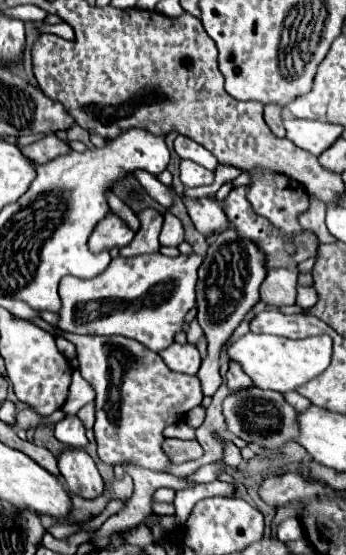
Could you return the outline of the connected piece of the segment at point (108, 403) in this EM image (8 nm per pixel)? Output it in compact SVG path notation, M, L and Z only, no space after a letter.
M59 332L61 336L69 338L77 346L77 360L81 376L93 386L95 398L95 440L97 440L97 454L99 460L111 466L125 466L135 464L155 472L167 472L171 466L169 456L163 452L161 444L165 440L163 430L175 424L182 415L201 404L203 392L197 376L173 372L157 352L151 352L147 346L139 344L137 340L125 336L79 336Z

